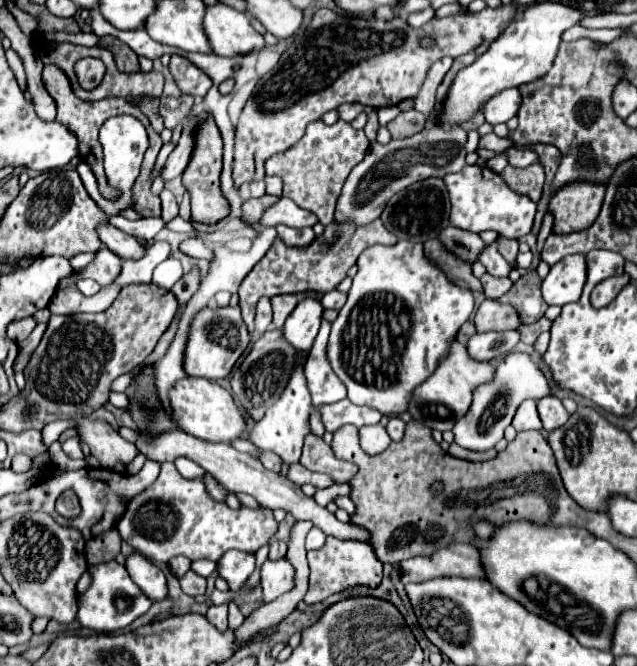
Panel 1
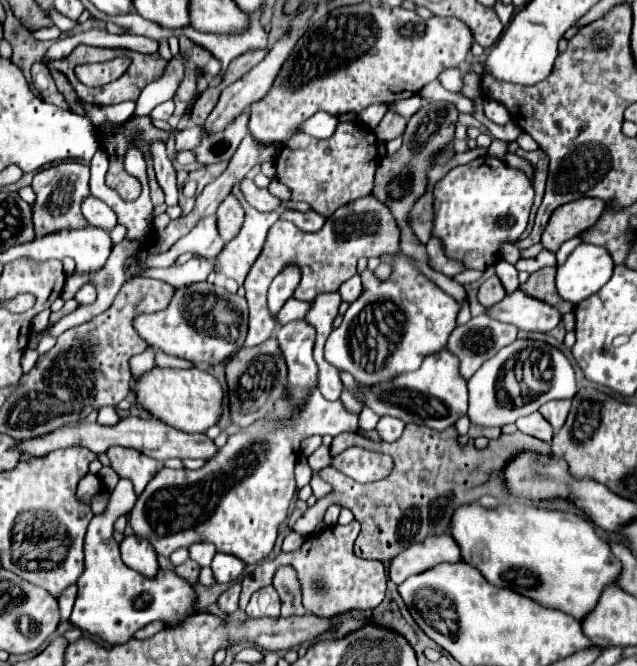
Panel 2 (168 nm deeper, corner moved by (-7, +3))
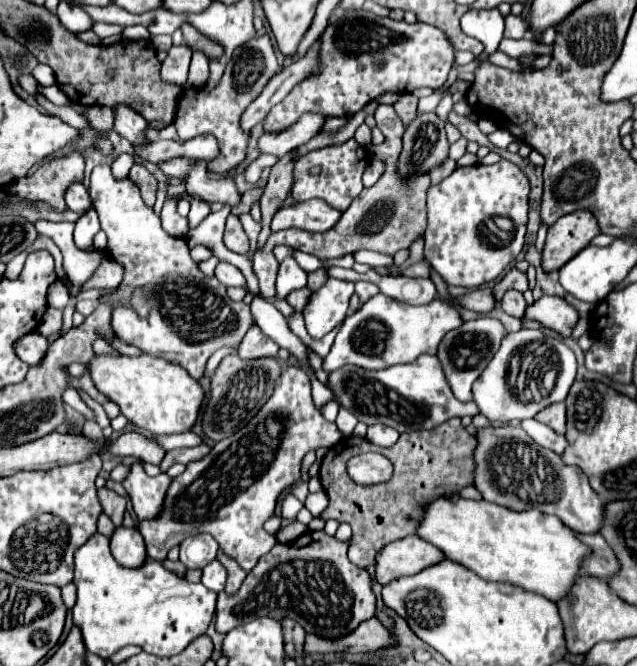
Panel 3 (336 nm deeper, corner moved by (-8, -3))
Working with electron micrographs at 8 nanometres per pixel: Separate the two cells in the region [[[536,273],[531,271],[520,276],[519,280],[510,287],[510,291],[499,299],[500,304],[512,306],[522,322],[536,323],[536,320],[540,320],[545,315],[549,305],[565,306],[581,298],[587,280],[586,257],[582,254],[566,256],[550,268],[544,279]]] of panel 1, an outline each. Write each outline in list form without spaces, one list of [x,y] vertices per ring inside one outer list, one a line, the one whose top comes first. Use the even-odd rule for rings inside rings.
[[[566,256],[554,264],[541,282],[542,299],[548,305],[565,306],[581,298],[587,280],[586,257]]]
[[[536,271],[520,276],[510,287],[510,291],[499,299],[500,304],[512,306],[522,322],[534,322],[545,315],[548,304],[541,294],[542,279]]]

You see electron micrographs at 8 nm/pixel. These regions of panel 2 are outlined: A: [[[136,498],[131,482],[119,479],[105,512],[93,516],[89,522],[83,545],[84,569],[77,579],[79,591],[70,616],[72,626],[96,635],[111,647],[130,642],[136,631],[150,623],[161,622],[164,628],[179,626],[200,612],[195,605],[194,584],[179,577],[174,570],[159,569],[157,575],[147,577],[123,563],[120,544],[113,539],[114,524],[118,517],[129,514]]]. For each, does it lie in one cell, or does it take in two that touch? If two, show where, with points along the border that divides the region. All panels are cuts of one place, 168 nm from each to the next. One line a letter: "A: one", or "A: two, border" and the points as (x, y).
A: one

